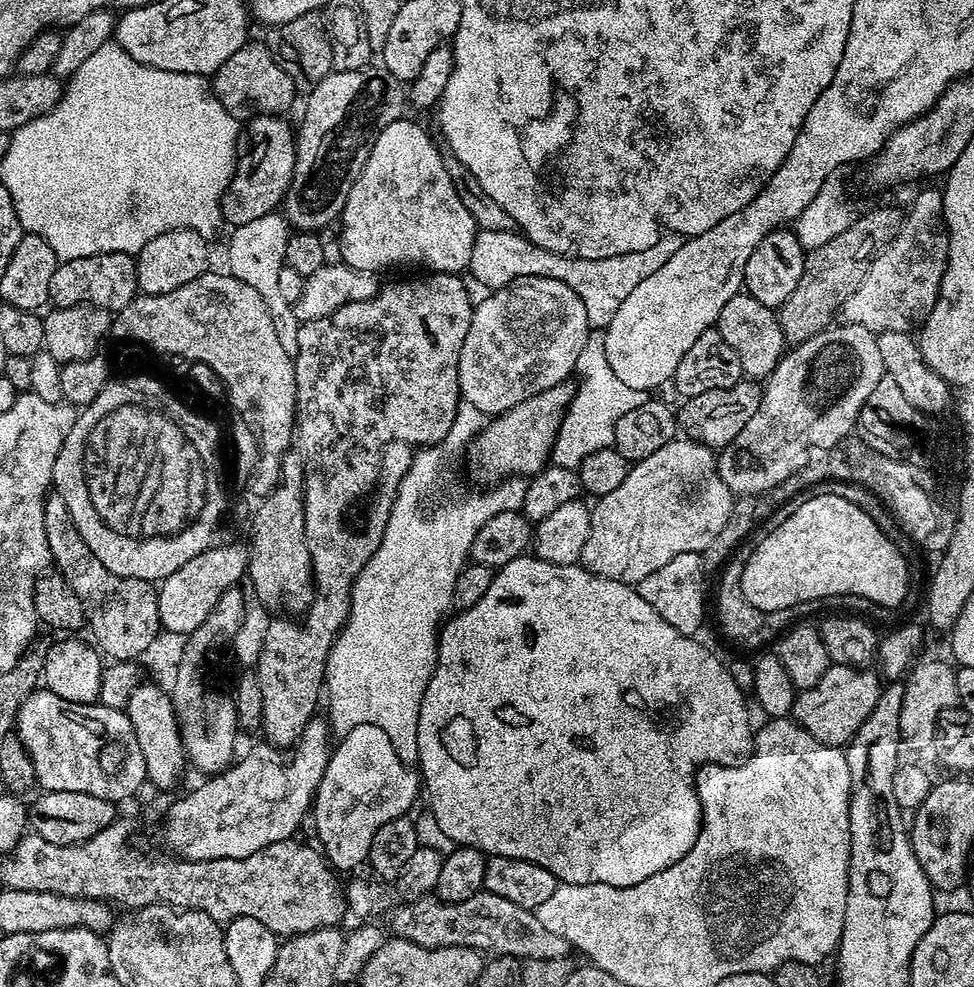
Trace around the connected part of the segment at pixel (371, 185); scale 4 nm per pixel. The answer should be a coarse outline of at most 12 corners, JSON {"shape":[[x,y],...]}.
{"shape":[[380,131],[338,217],[343,263],[463,273],[477,226],[437,145]]}

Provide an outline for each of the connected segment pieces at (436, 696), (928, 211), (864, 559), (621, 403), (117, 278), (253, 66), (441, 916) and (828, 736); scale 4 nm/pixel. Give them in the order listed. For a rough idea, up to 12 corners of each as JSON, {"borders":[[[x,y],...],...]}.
{"borders":[[[525,554],[416,735],[453,845],[628,887],[746,693],[633,585]],[[943,191],[901,232],[846,298],[843,323],[919,329],[948,265]],[[843,494],[804,500],[740,569],[760,612],[896,608],[909,558]],[[590,332],[551,459],[579,469],[613,447],[618,418],[647,391],[618,378],[604,332]],[[135,259],[57,263],[48,298],[115,314],[137,295]],[[264,42],[234,50],[210,91],[241,122],[298,96]],[[481,890],[400,902],[393,937],[517,960],[562,958],[535,911]],[[829,663],[790,713],[847,745],[880,697],[877,673]]]}

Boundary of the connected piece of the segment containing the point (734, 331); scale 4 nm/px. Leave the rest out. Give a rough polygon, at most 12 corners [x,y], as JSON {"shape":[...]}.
{"shape":[[747,294],[714,327],[745,377],[763,381],[784,357],[779,315]]}

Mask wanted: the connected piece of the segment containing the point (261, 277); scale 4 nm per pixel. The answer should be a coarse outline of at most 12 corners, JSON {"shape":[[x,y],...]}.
{"shape":[[279,211],[231,231],[229,275],[270,310],[282,350],[301,323],[279,289],[292,228]]}

